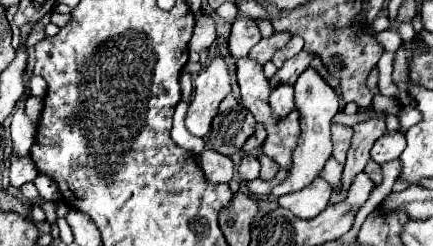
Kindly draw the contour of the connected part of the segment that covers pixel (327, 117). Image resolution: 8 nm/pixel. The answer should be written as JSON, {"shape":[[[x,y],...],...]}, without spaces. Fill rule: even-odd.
{"shape":[[[307,69],[301,73],[301,77],[295,83],[295,109],[299,111],[299,123],[301,123],[301,135],[299,135],[299,143],[293,151],[293,165],[289,169],[289,175],[285,181],[281,181],[277,187],[273,187],[273,195],[281,197],[293,191],[301,191],[303,187],[307,187],[319,173],[321,167],[325,165],[325,161],[331,155],[331,119],[333,115],[339,111],[339,97],[337,93],[327,85],[327,81],[315,71],[315,69]]]}

